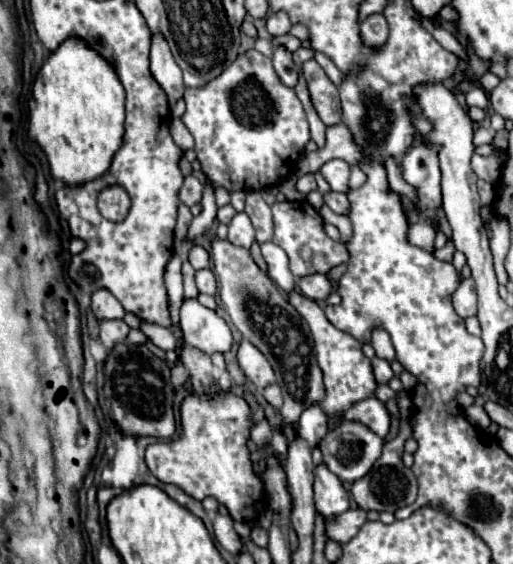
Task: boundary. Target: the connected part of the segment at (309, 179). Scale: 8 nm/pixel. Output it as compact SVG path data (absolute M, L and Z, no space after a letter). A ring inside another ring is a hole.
M313 174L301 176L301 178L297 180L297 190L303 192L303 194L307 194L307 192L311 192L311 190L317 190L317 182L315 182Z

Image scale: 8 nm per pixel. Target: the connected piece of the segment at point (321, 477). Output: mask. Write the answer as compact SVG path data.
M325 462L315 466L313 476L315 506L323 514L323 518L333 518L345 512L349 508L349 496L343 488L343 482L325 466Z

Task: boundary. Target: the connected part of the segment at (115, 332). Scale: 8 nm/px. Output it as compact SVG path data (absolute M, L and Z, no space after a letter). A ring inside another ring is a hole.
M105 320L101 322L101 340L107 346L107 350L111 350L117 342L123 342L127 338L129 326L123 320Z

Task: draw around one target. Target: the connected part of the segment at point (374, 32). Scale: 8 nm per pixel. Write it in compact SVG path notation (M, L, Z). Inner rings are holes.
M371 14L361 24L361 38L371 48L381 46L387 40L387 36L389 36L389 24L383 14Z

